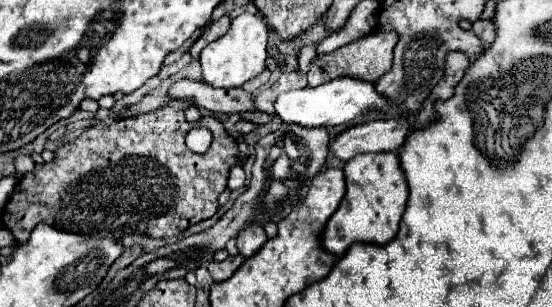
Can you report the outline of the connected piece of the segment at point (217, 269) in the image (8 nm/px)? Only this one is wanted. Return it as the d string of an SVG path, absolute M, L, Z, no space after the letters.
M239 254L239 256L235 256L235 258L227 258L227 260L223 260L223 262L209 262L209 274L211 274L211 278L213 278L213 282L223 282L223 280L227 280L231 274L235 274L235 270L243 264L243 256Z

